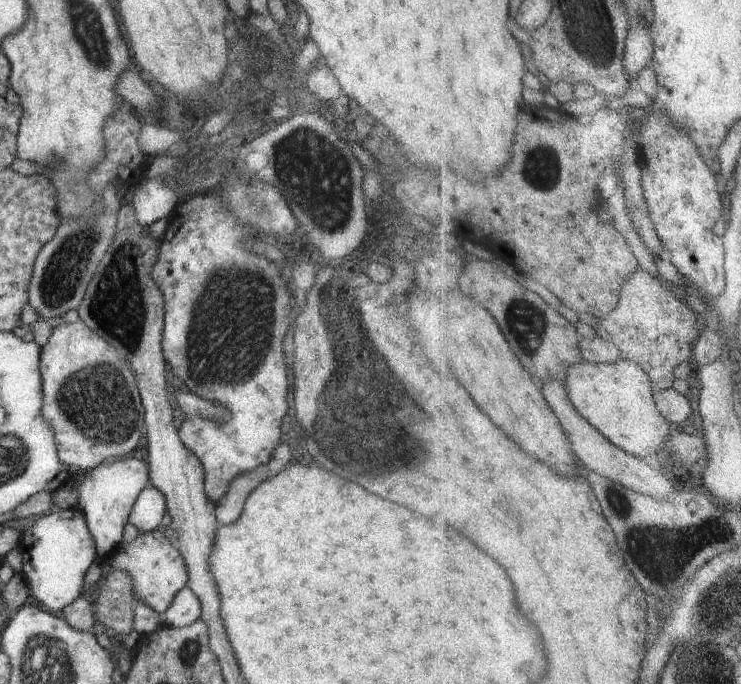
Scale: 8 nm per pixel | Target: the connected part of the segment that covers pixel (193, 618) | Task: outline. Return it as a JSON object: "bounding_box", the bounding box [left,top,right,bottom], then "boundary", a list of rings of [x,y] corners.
{"bounding_box":[163,587,201,628],"boundary":[[[190,587],[179,590],[170,608],[163,614],[164,623],[174,628],[186,628],[201,619],[201,604]]]}

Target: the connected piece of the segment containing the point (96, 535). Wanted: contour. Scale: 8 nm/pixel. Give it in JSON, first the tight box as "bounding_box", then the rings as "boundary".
{"bounding_box":[75,457,150,559],"boundary":[[[135,457],[110,460],[98,464],[92,470],[84,471],[85,477],[75,482],[78,495],[78,510],[84,513],[90,534],[94,538],[99,559],[109,554],[123,541],[124,525],[129,522],[132,506],[144,487],[150,484],[147,463]]]}

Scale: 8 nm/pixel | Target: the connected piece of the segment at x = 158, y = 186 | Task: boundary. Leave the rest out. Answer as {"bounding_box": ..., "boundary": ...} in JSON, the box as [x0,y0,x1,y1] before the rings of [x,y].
{"bounding_box":[130,177,177,226],"boundary":[[[164,177],[144,179],[134,187],[130,206],[134,208],[136,222],[140,226],[150,226],[154,222],[168,218],[177,205],[177,194],[164,184]]]}

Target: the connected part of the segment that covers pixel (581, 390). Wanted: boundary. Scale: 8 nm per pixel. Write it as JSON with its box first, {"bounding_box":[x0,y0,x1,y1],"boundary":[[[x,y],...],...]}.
{"bounding_box":[566,358,673,462],"boundary":[[[624,358],[616,364],[594,364],[585,359],[568,370],[566,384],[570,398],[582,416],[616,446],[653,462],[662,452],[673,425],[660,412],[652,377],[640,364]]]}

